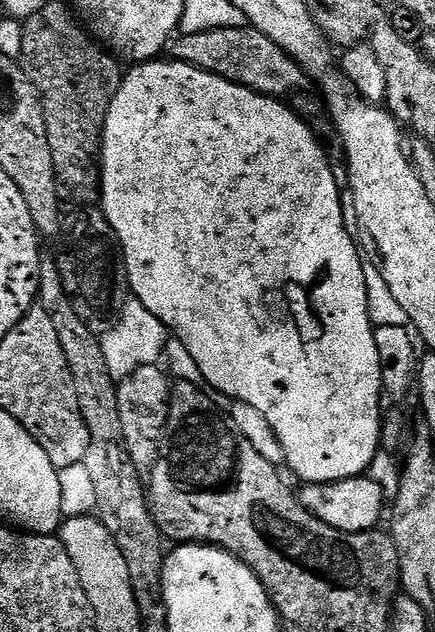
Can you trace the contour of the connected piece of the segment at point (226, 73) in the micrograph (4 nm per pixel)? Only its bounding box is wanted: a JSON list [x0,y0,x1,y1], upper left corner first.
[169,24,305,96]

